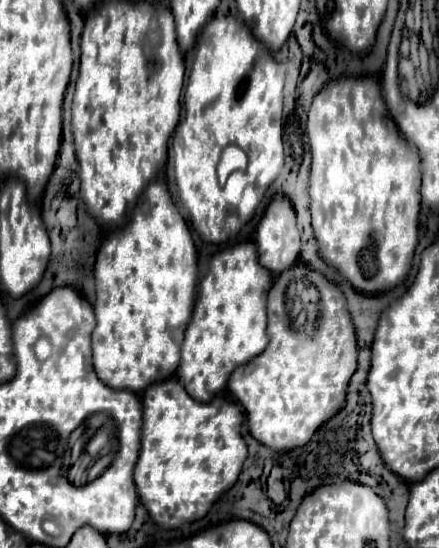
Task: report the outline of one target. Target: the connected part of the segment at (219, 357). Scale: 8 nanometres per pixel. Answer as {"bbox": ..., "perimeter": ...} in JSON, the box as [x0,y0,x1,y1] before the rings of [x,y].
{"bbox":[177,242,273,402],"perimeter":[[[237,242],[217,252],[209,262],[209,272],[199,284],[193,318],[185,330],[181,364],[177,378],[187,392],[201,402],[225,390],[235,366],[249,362],[267,346],[267,310],[265,300],[273,284],[273,274],[259,264],[253,242]]]}

